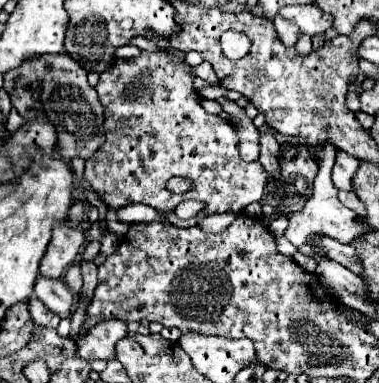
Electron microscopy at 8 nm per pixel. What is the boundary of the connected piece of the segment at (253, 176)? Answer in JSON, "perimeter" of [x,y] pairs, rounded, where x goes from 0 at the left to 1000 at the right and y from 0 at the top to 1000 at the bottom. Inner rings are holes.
{"perimeter":[[[377,133],[356,154],[309,154],[293,180],[266,191],[256,243],[261,264],[277,285],[277,352],[282,368],[261,384],[261,399],[224,426],[224,467],[245,483],[251,504],[272,520],[272,530],[293,546],[319,546],[340,530],[383,530],[435,561],[446,561],[446,577],[472,593],[509,593],[525,587],[525,577],[546,561],[573,556],[636,556],[657,530],[689,525],[699,509],[699,478],[704,478],[704,446],[689,426],[652,426],[631,410],[631,352],[609,321],[599,321],[588,305],[551,300],[525,274],[525,243],[509,227],[509,191],[504,175],[446,133],[414,133],[393,138]],[[451,462],[488,462],[509,467],[520,478],[504,499],[483,509],[456,509],[441,499],[441,473]],[[488,520],[525,520],[541,525],[541,546],[499,572],[478,577],[456,561],[462,540]]]}

